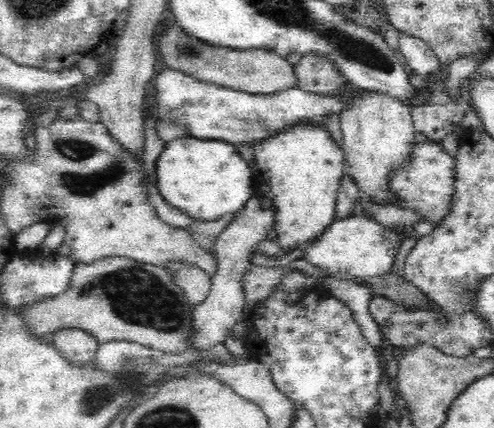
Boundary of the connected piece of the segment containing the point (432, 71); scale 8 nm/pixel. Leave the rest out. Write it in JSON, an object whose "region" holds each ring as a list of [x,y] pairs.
{"region":[[[399,32],[399,49],[405,57],[406,63],[422,78],[437,78],[439,76],[440,60],[433,53],[429,45],[418,37],[405,32]]]}

